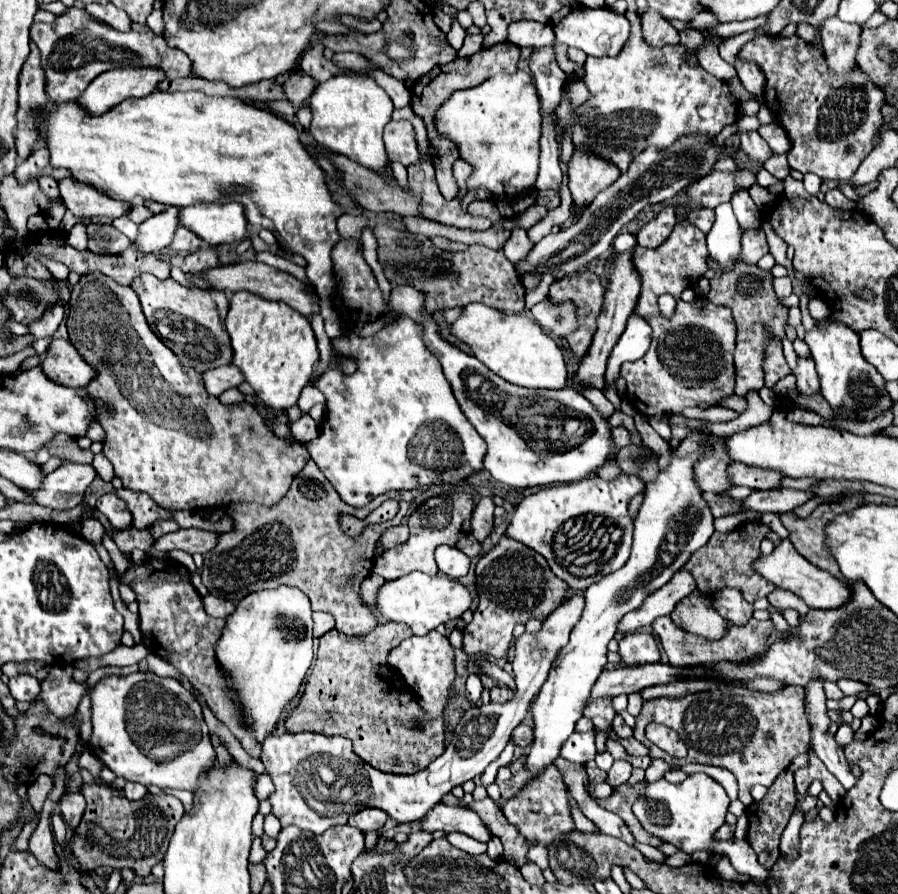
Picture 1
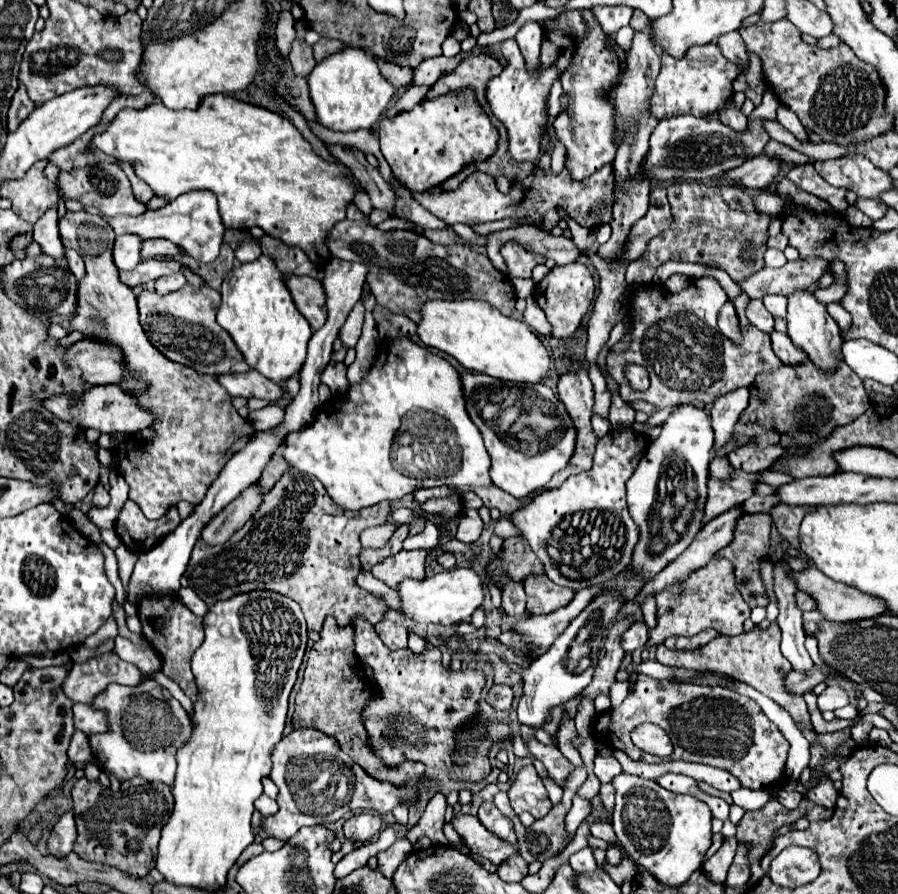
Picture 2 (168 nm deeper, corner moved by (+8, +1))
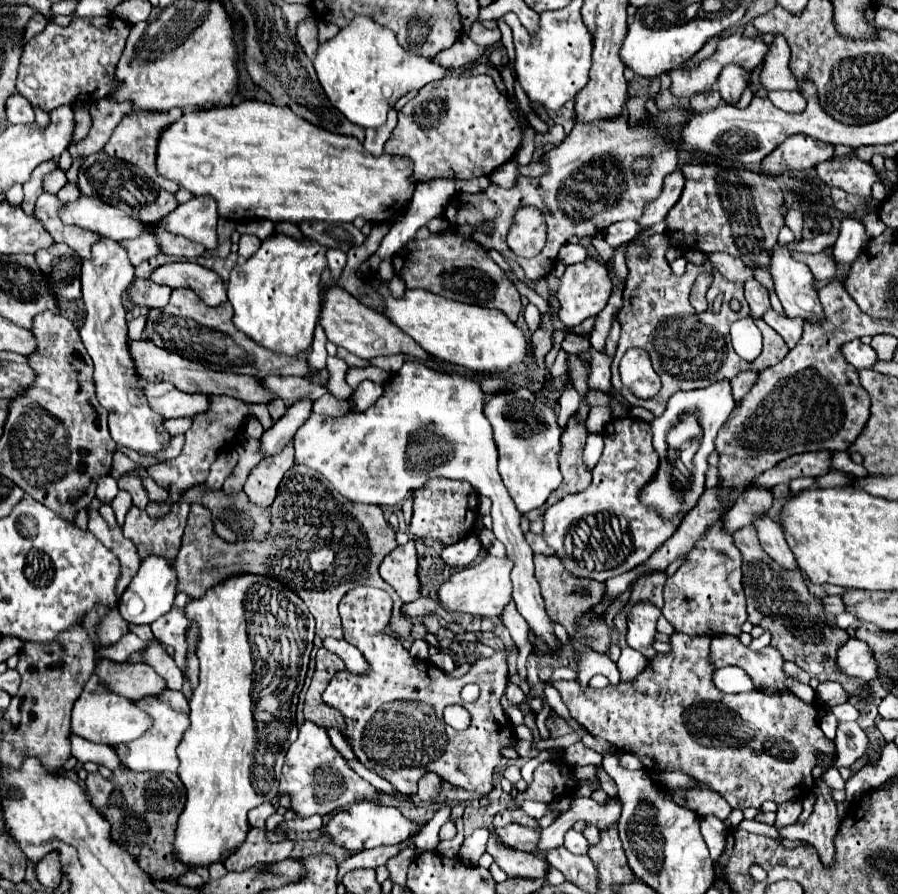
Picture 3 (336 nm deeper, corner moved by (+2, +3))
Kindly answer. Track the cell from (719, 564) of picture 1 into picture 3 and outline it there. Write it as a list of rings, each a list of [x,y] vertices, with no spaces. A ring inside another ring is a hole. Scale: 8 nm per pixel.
[[[754,525],[742,527],[732,537],[734,537],[736,547],[742,553],[742,571],[744,571],[742,585],[746,591],[748,621],[754,625],[760,625],[762,629],[772,631],[772,645],[782,651],[786,661],[796,663],[802,671],[810,673],[810,677],[816,677],[820,683],[838,681],[844,685],[844,689],[850,695],[866,699],[866,695],[862,695],[864,681],[860,679],[854,681],[852,677],[842,675],[840,671],[836,671],[836,665],[834,665],[836,651],[842,643],[846,643],[848,631],[838,629],[834,621],[830,627],[828,615],[824,613],[818,599],[814,595],[810,597],[800,577],[800,571],[794,571],[794,573],[784,571],[778,563],[774,563],[774,559],[762,549]]]

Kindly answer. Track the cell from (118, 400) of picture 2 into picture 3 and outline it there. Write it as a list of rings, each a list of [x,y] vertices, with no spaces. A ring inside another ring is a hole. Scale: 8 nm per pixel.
[[[146,383],[142,387],[142,395],[150,409],[154,409],[154,413],[162,413],[164,419],[194,417],[208,409],[208,395],[182,393],[170,383]]]

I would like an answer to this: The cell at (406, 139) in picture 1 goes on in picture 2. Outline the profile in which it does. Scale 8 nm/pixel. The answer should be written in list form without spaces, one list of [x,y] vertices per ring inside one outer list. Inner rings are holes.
[[[460,87],[460,91],[450,91],[434,99],[424,99],[414,109],[396,115],[396,119],[382,119],[380,131],[378,131],[380,149],[384,153],[384,159],[392,167],[394,177],[400,179],[400,183],[406,189],[418,191],[418,193],[424,193],[436,185],[442,185],[446,179],[454,177],[470,163],[490,159],[498,149],[498,137],[500,137],[498,129],[492,125],[490,117],[478,103],[472,87]]]

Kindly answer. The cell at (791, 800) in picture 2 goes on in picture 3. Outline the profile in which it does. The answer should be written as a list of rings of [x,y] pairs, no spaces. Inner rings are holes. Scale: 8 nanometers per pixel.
[[[794,799],[794,801],[784,801],[778,805],[778,811],[776,811],[776,825],[774,827],[784,827],[784,825],[790,825],[790,823],[796,823],[798,815],[802,813],[802,801],[800,799]]]

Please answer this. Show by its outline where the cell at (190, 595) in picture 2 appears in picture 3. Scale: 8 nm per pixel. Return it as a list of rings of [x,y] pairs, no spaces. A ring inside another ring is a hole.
[[[174,607],[168,615],[158,619],[150,625],[154,637],[158,637],[162,643],[174,647],[174,661],[180,669],[184,669],[188,644],[185,633],[188,627],[188,617],[184,607]]]

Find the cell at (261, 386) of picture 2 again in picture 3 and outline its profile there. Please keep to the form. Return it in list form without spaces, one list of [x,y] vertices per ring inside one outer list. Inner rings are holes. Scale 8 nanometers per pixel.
[[[270,375],[260,379],[262,385],[266,385],[266,389],[270,389],[270,393],[276,393],[274,397],[288,401],[298,401],[302,397],[310,397],[310,399],[318,399],[326,393],[324,385],[314,385],[310,381],[306,381],[304,377],[284,377],[284,375]]]

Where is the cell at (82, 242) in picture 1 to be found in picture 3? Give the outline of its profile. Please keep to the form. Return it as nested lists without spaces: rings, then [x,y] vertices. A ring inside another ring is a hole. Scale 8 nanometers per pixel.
[[[102,239],[92,247],[92,259],[82,261],[82,301],[86,305],[86,323],[80,327],[80,339],[94,361],[94,381],[96,395],[102,407],[110,413],[108,427],[112,439],[128,449],[156,453],[168,445],[170,435],[162,429],[162,417],[156,415],[140,389],[142,379],[136,377],[132,359],[128,353],[128,329],[126,329],[126,309],[122,307],[122,291],[134,281],[134,265],[126,257],[126,249],[120,243]]]

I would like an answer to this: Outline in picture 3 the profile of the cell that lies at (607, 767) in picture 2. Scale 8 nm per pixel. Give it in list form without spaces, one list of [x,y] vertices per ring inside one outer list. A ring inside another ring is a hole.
[[[624,751],[618,753],[618,761],[620,761],[620,765],[626,767],[626,769],[644,769],[644,765],[642,765],[634,755],[624,753]]]

